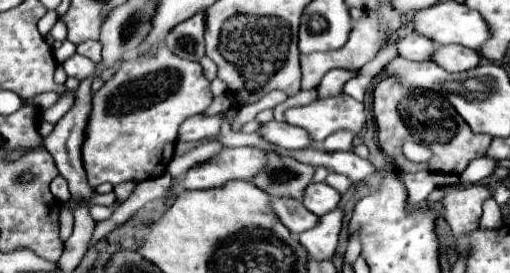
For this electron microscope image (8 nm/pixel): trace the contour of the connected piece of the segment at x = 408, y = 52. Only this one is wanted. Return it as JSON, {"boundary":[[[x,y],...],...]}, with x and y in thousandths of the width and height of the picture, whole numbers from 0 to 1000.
{"boundary":[[[804,121],[804,128],[784,136],[776,150],[776,172],[780,172],[780,201],[792,209],[792,216],[804,216],[804,223],[839,223],[843,201],[855,179],[855,158],[835,143],[835,136],[827,136],[827,128]]]}

